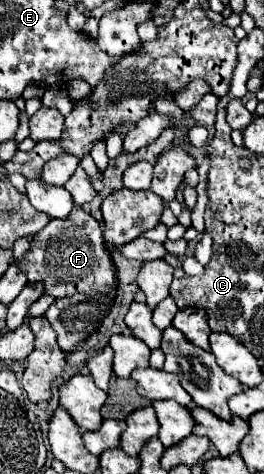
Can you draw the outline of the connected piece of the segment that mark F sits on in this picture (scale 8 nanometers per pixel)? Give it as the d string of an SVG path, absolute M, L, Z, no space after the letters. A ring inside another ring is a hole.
M75 207L67 219L51 219L41 233L35 233L31 239L31 251L19 263L19 267L31 283L43 281L45 293L57 299L75 293L109 293L117 285L115 265L105 249L101 225L91 213L83 211L81 207Z

